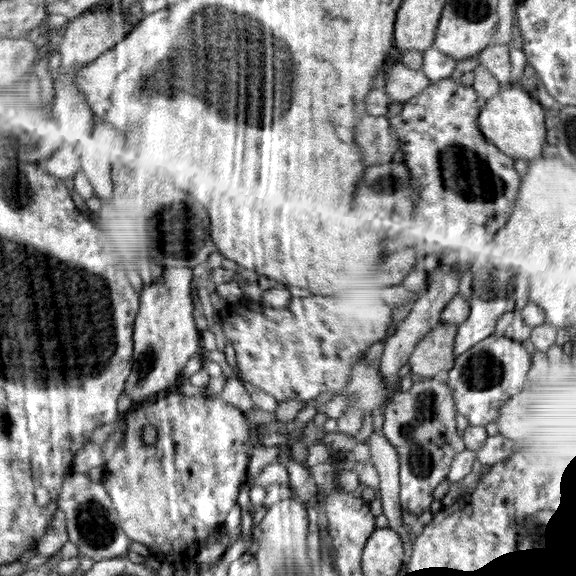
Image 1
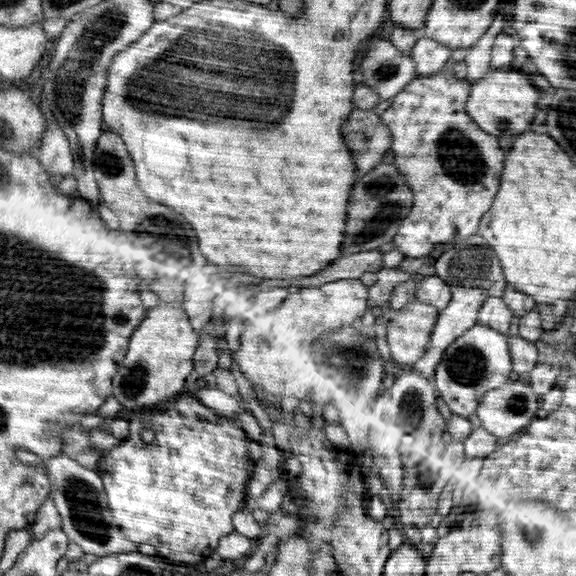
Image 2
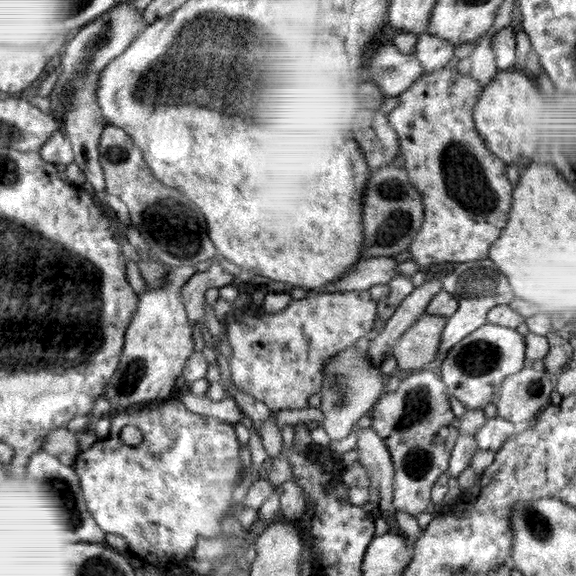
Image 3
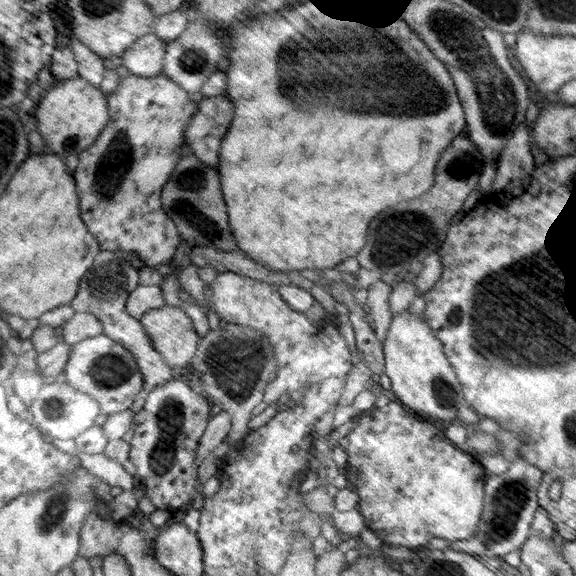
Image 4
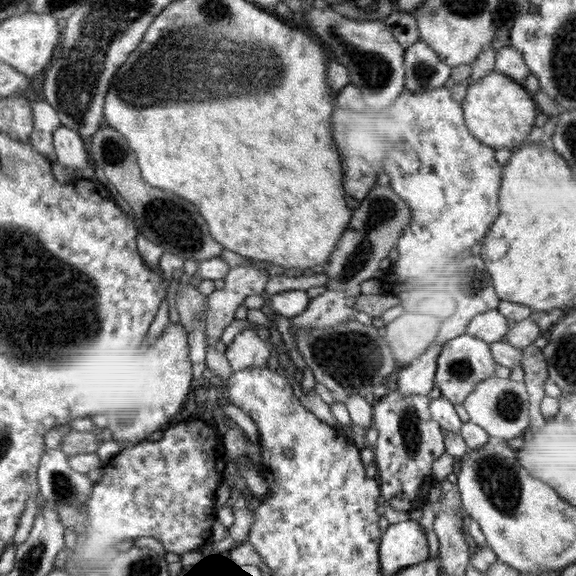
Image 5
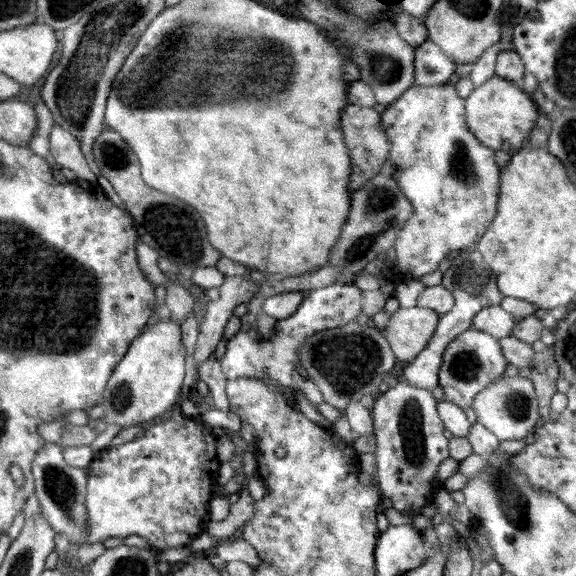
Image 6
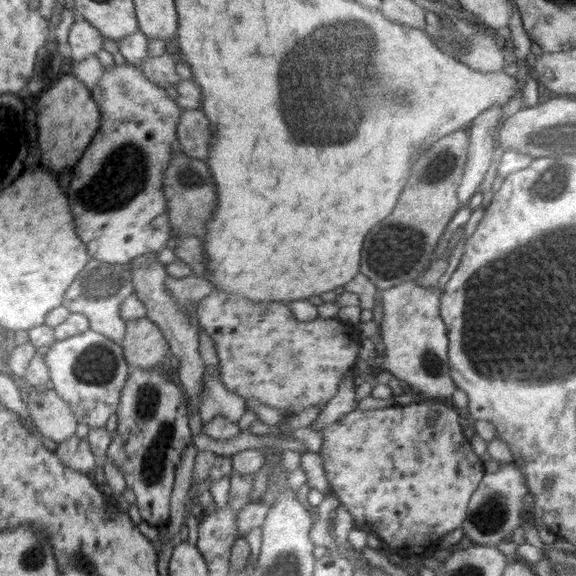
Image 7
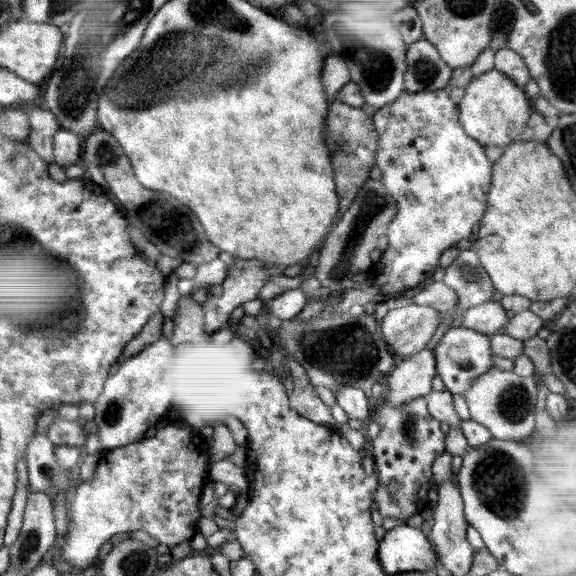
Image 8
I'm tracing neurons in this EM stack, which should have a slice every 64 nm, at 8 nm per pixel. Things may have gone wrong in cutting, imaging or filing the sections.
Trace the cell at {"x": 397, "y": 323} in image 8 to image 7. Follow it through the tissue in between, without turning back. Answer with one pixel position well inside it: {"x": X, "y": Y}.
{"x": 143, "y": 346}

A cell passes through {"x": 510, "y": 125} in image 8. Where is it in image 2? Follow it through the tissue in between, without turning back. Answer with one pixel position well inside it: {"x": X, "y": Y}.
{"x": 503, "y": 102}

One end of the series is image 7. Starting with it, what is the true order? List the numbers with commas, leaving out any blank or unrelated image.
7, 1, 3, 2, 4, 6, 5, 8

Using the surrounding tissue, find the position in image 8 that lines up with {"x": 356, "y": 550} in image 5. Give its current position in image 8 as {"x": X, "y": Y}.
{"x": 352, "y": 551}

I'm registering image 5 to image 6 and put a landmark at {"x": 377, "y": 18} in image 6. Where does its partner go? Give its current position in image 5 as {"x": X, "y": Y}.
{"x": 370, "y": 21}

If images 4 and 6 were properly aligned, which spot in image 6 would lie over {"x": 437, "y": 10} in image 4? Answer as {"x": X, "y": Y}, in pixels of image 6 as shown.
{"x": 126, "y": 5}

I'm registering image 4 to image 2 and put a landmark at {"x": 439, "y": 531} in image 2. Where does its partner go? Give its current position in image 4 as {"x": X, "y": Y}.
{"x": 142, "y": 517}

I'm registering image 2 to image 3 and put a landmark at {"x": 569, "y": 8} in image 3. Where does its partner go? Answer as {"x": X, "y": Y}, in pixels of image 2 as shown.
{"x": 565, "y": 10}

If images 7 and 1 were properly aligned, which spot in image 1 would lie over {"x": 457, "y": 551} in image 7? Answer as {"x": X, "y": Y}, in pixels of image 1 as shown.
{"x": 131, "y": 563}

